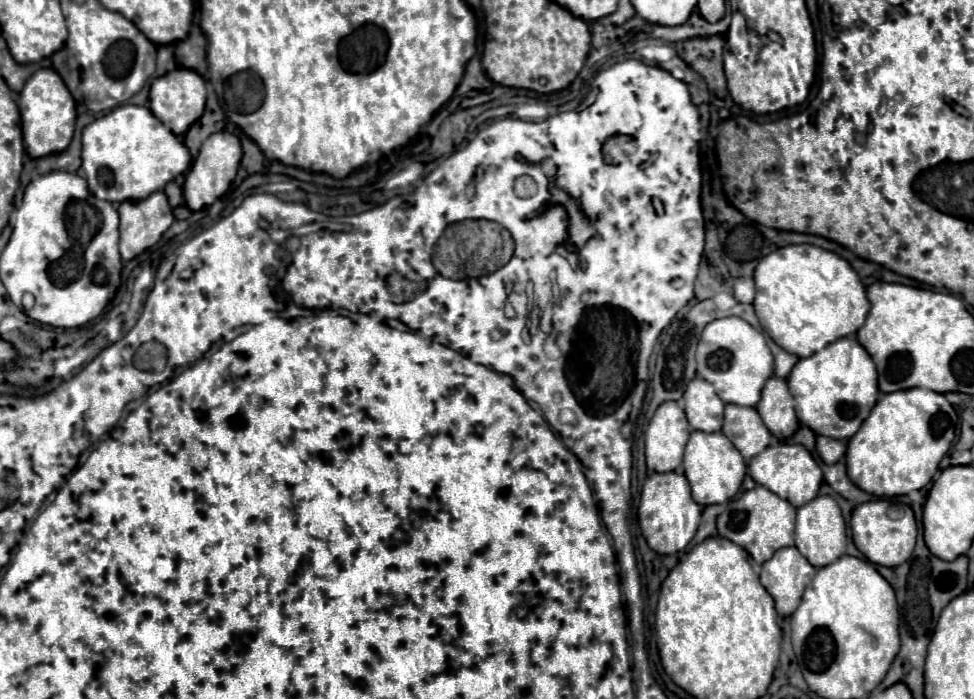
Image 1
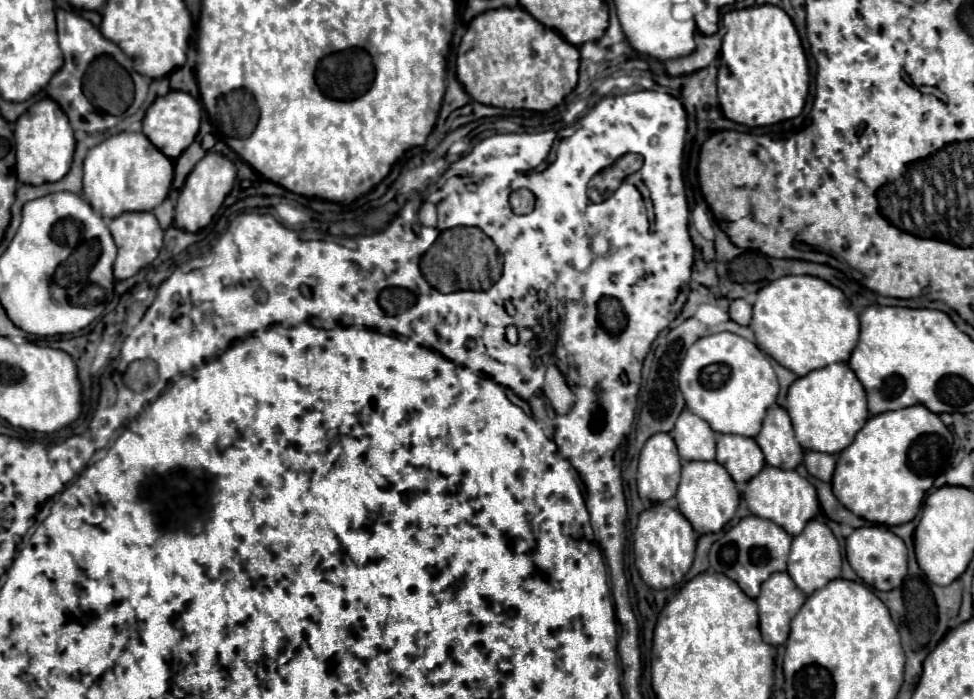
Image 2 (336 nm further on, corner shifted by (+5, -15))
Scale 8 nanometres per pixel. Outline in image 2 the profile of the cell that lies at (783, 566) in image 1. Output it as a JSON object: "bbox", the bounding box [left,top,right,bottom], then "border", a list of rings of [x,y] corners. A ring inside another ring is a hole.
{"bbox":[756,573,806,645],"border":[[[774,573],[762,583],[756,599],[760,615],[760,633],[768,645],[782,645],[790,633],[790,621],[806,601],[806,595],[794,585],[788,573]]]}

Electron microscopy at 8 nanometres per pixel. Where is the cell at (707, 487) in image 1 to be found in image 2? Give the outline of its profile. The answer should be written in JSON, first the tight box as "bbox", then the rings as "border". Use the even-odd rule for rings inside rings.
{"bbox":[676,461,740,535],"border":[[[690,461],[682,467],[682,479],[678,485],[676,501],[678,501],[678,509],[682,511],[682,515],[686,515],[686,519],[694,527],[694,531],[698,535],[704,535],[704,533],[720,533],[724,529],[724,525],[736,513],[740,493],[736,491],[736,485],[730,479],[728,471],[720,463]]]}

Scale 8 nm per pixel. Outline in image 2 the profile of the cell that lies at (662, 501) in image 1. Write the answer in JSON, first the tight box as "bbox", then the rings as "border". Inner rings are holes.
{"bbox":[634,503,698,589],"border":[[[654,503],[646,509],[634,531],[634,565],[642,581],[652,589],[672,589],[678,585],[692,567],[698,533],[686,523],[686,517],[664,503]]]}

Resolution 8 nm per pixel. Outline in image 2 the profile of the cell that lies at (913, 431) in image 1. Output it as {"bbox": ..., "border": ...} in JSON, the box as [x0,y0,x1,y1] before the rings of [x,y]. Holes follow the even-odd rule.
{"bbox":[832,405,952,527],"border":[[[922,405],[886,411],[866,421],[854,443],[838,455],[832,489],[838,501],[854,515],[888,527],[916,517],[926,491],[946,469],[952,433],[938,415]]]}

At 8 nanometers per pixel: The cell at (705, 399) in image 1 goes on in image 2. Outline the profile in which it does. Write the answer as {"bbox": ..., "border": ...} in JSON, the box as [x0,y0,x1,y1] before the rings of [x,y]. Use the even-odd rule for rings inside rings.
{"bbox":[672,409,716,461],"border":[[[684,409],[672,431],[678,453],[684,461],[690,459],[714,459],[716,455],[716,433],[698,415]]]}

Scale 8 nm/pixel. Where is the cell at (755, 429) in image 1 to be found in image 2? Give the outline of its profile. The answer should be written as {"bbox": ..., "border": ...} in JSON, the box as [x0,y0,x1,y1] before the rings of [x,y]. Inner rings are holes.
{"bbox":[716,435,764,483],"border":[[[718,435],[716,461],[730,471],[730,477],[736,483],[750,481],[764,467],[764,455],[758,443],[740,435]]]}

